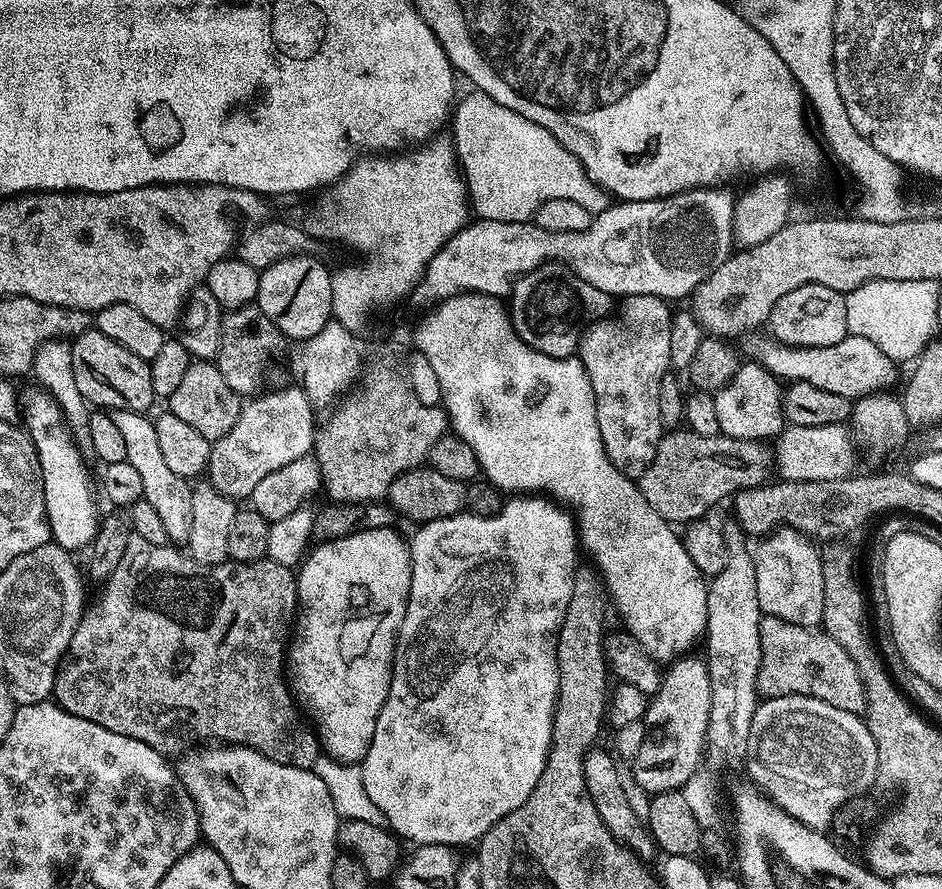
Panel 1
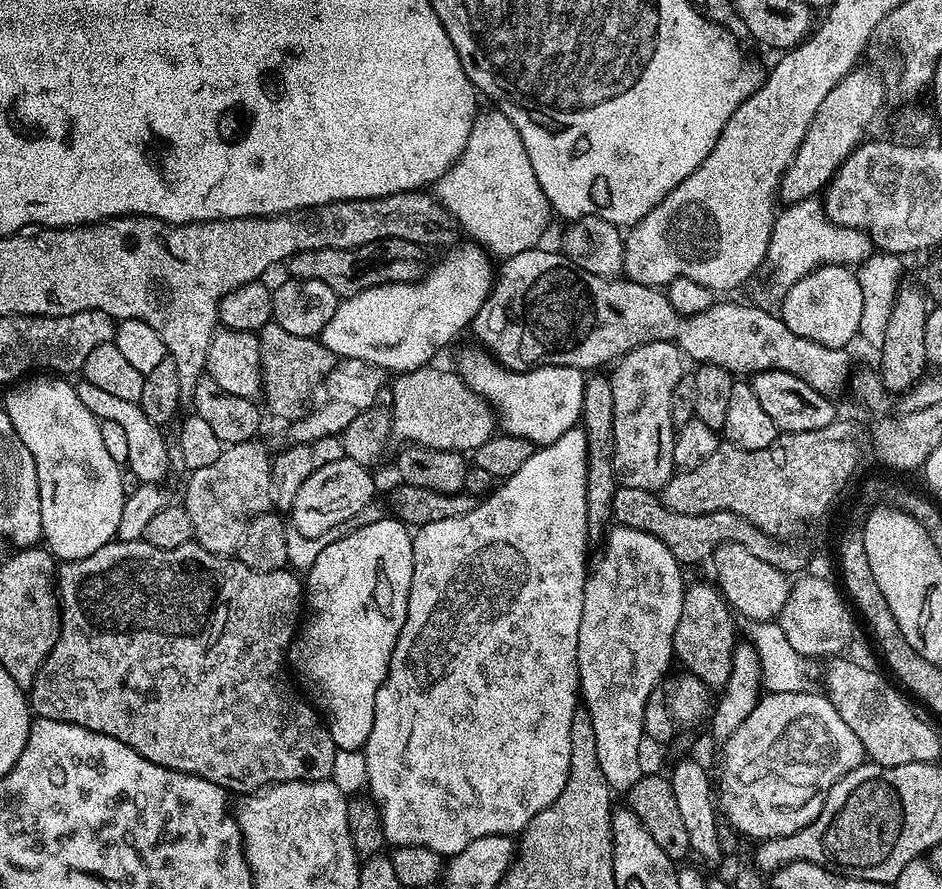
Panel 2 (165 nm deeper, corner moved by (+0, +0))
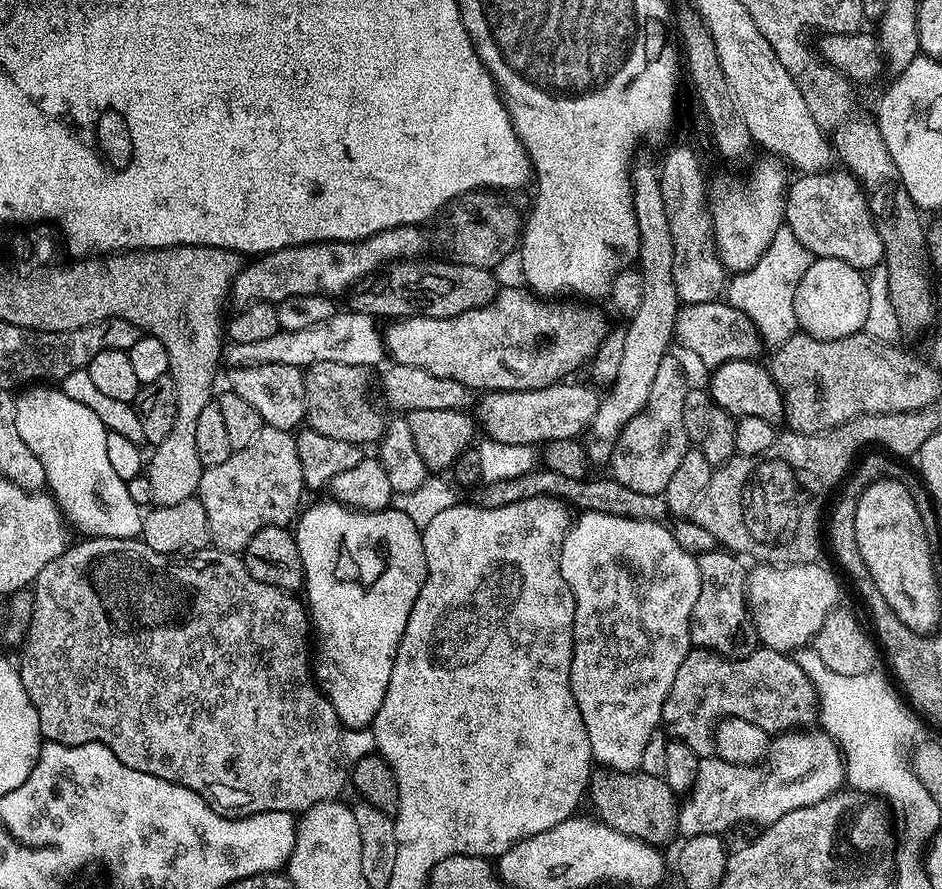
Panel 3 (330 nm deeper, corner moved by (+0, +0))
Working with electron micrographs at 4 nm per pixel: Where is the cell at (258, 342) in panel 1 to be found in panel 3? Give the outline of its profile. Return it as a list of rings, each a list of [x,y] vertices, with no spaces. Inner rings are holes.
[[[322,362],[321,364],[312,364],[306,369],[304,386],[308,399],[307,427],[313,428],[318,434],[326,434],[326,438],[339,438],[341,442],[350,442],[361,446],[375,445],[384,435],[386,420],[372,409],[372,404],[368,401],[368,372],[369,369],[365,365],[343,364],[342,362]]]

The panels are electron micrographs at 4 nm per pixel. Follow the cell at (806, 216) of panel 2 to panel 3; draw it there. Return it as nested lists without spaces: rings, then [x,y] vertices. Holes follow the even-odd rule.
[[[786,224],[781,225],[766,254],[751,271],[735,273],[731,277],[726,286],[727,303],[746,313],[767,343],[770,341],[774,346],[783,344],[799,329],[793,308],[794,291],[813,259],[812,253],[794,236],[794,232]]]

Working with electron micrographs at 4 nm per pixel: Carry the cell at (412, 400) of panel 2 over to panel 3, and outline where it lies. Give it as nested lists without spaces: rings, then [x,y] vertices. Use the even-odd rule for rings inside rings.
[[[557,381],[530,391],[485,391],[474,411],[475,423],[485,432],[483,435],[487,439],[508,445],[536,446],[550,441],[575,439],[591,425],[601,397],[595,387],[568,383],[572,382]]]

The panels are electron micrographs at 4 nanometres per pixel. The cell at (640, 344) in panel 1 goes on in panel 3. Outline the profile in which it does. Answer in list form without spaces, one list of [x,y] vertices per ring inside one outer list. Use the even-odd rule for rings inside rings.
[[[675,354],[662,358],[658,374],[654,374],[654,386],[650,386],[650,398],[646,414],[635,416],[620,432],[612,451],[610,475],[613,480],[638,490],[638,494],[661,495],[666,490],[666,482],[678,470],[678,462],[689,450],[690,441],[682,426],[682,401],[690,387],[684,381],[684,368]]]

